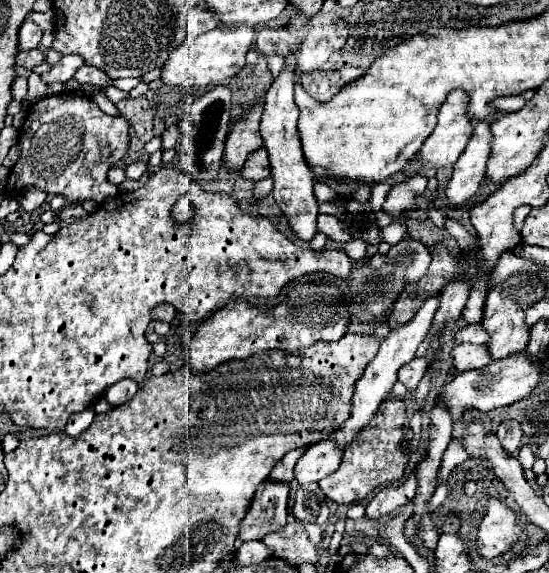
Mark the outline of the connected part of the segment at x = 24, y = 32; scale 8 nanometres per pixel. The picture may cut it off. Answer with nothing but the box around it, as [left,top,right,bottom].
[19,19,43,51]

